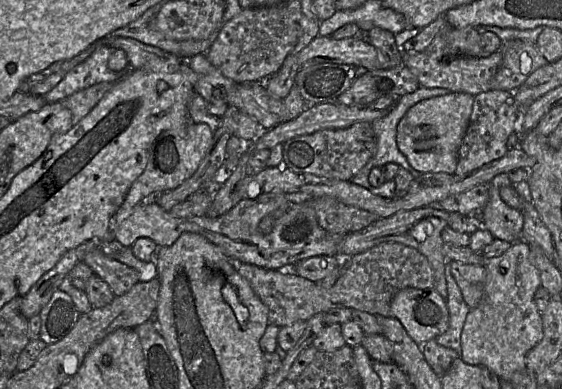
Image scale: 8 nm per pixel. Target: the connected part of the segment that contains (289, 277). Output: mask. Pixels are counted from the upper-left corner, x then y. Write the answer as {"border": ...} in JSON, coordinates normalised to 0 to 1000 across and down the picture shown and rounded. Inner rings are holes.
{"border":[[[681,625],[626,661],[607,666],[619,666],[619,674],[594,733],[582,743],[528,707],[520,694],[482,694],[440,676],[420,676],[420,689],[477,789],[477,830],[496,843],[528,825],[544,828],[564,805],[610,789],[665,812],[696,815],[696,774],[712,746],[772,743],[770,692],[762,668],[740,640],[710,625]]]}

